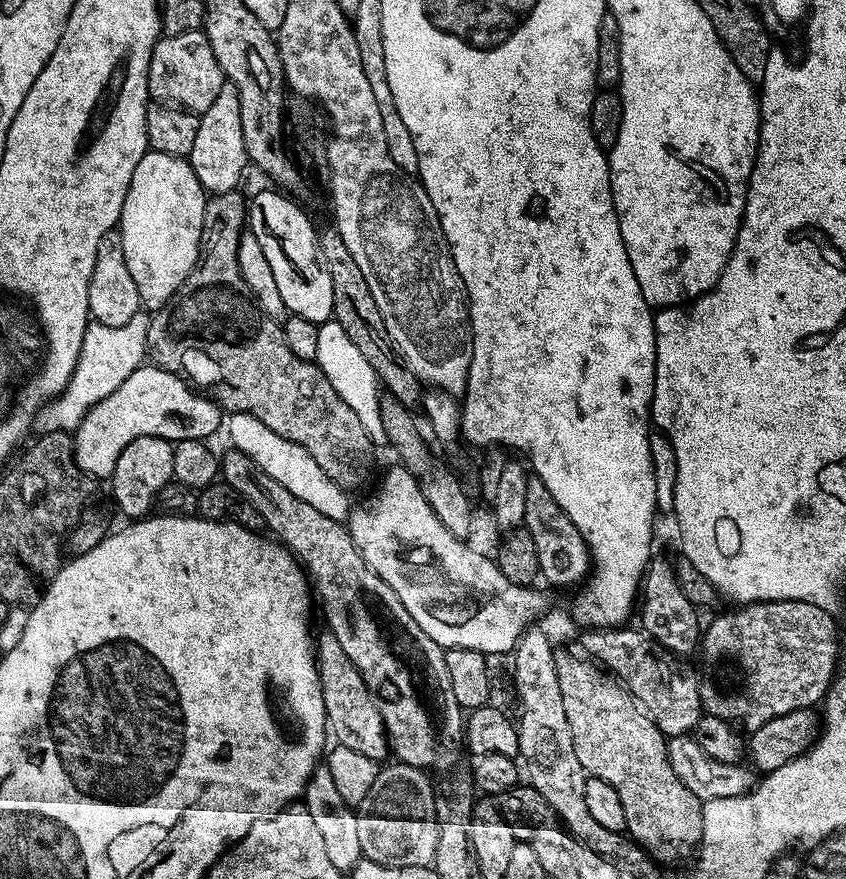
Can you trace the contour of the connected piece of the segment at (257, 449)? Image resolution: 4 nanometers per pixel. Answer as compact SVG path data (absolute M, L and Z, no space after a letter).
M231 413L226 420L226 432L227 428L228 436L232 439L231 447L235 451L251 456L252 461L261 470L270 474L270 478L274 478L274 482L282 482L282 486L286 486L290 494L302 498L302 502L310 502L310 506L314 506L314 510L322 510L326 518L334 518L341 522L347 521L350 511L349 493L334 482L327 480L320 467L314 462L314 458L310 458L310 454L289 444L278 434L264 430L258 431L256 420L250 414Z

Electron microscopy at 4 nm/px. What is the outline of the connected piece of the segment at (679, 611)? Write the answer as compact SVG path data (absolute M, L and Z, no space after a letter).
M660 554L653 555L652 559L646 565L646 575L642 581L642 599L638 604L638 616L640 612L639 627L647 632L661 648L675 654L677 657L687 657L687 652L695 653L702 639L702 623L700 624L701 613L698 611L697 605L690 602L690 598L686 598L686 594L682 594L682 590L678 586L678 578L674 571L673 561L667 560Z

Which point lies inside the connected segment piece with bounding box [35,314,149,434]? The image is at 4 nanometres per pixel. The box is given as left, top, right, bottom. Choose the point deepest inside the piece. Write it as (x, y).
(109, 354)

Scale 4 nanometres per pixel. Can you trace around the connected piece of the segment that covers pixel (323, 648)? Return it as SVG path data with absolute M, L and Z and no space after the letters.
M322 630L315 639L316 665L319 670L319 680L322 686L323 702L329 731L333 739L348 750L357 751L366 758L382 762L390 752L387 730L384 727L381 712L371 696L365 680L358 673L358 668L347 658L346 652L338 643L332 632Z

